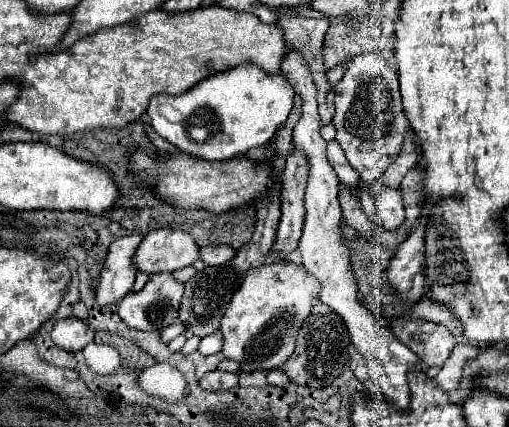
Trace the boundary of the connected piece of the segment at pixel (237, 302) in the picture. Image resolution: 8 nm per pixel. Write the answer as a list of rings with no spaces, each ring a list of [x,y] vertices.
[[[274,262],[246,272],[244,282],[228,304],[220,332],[224,336],[222,352],[228,360],[240,364],[240,372],[268,372],[282,368],[288,356],[294,352],[296,334],[300,324],[314,306],[314,298],[320,292],[320,284],[304,266],[294,262]]]

